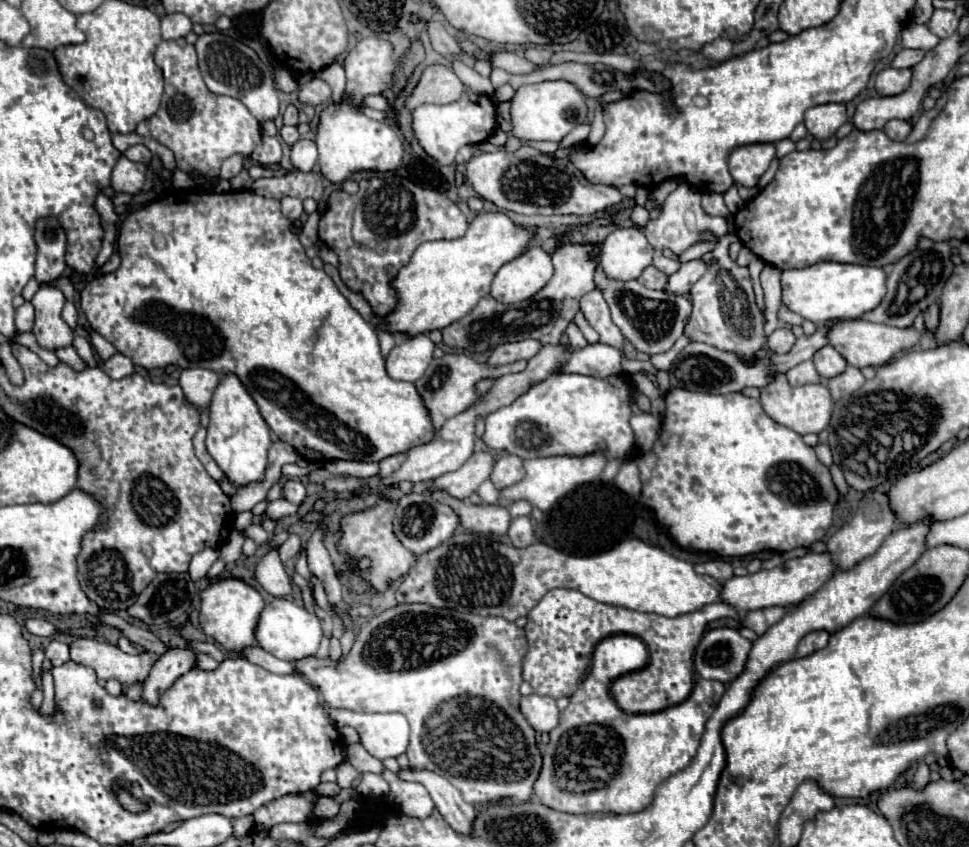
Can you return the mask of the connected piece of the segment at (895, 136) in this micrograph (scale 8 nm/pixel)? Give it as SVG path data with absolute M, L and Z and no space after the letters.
M891 120L885 124L883 132L891 138L891 140L905 140L911 132L911 124L905 120Z

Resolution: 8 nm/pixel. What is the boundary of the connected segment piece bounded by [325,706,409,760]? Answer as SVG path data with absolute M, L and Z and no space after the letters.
M327 706L325 714L337 728L355 728L365 750L379 760L399 758L407 750L409 724L407 718L401 714L365 714Z

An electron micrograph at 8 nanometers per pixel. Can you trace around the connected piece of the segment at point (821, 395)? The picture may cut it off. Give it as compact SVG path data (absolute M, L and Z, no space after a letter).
M779 374L771 384L761 388L761 406L765 412L777 420L779 424L793 428L799 434L809 434L809 432L823 432L831 420L831 410L833 410L833 398L829 394L829 388L825 384L809 384L809 386L789 386L785 380L785 374Z

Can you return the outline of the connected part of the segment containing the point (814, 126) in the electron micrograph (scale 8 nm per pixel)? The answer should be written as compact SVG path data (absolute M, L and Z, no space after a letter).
M821 104L805 112L805 126L817 140L827 140L847 122L845 104Z

